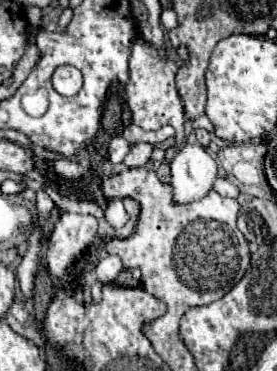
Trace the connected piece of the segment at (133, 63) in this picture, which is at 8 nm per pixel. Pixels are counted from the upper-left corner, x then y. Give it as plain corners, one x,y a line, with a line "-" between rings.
138,41
132,47
132,55
130,55
130,83
124,89
124,95
128,99
128,107
132,111
132,119
134,123
148,131
148,129
160,129
162,125
172,125
176,129
177,144
176,147
182,147
184,138
184,109
180,103
180,95
174,83
178,65
174,59
166,57
160,59
158,51
146,43
146,41

